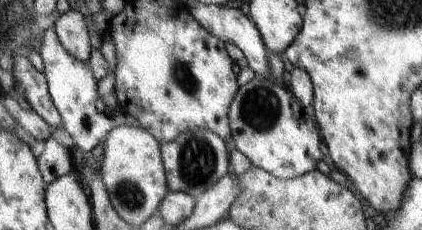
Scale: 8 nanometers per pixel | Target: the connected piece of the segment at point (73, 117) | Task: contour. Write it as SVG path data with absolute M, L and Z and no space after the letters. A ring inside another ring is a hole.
M53 29L42 32L43 41L40 47L40 55L44 63L50 97L61 115L62 125L76 141L76 147L80 151L91 152L96 145L105 141L107 133L115 128L120 119L116 121L113 116L99 113L96 110L96 99L98 93L98 81L94 78L90 66L78 58L72 57L59 42L56 32Z

